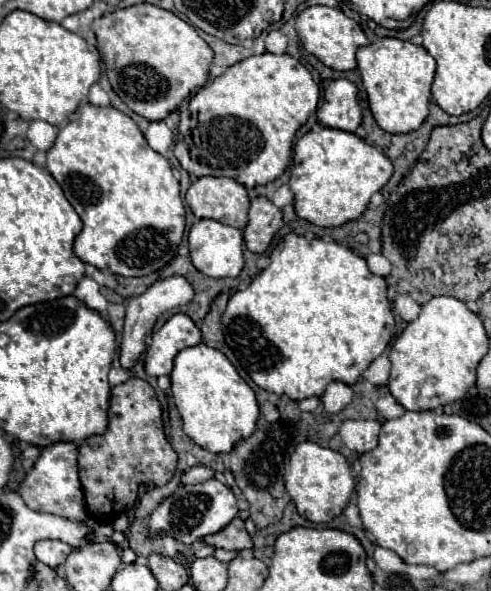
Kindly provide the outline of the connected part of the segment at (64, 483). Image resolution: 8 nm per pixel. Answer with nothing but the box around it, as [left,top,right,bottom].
[19,444,113,543]

